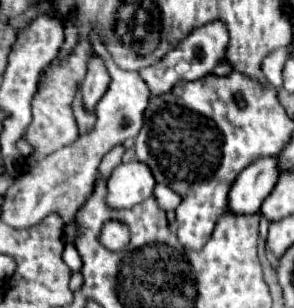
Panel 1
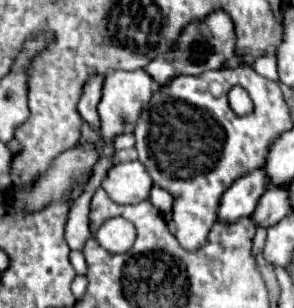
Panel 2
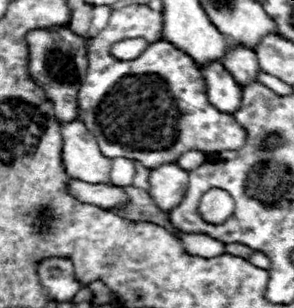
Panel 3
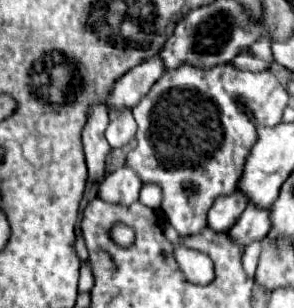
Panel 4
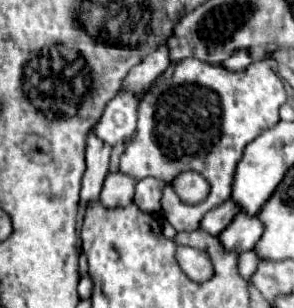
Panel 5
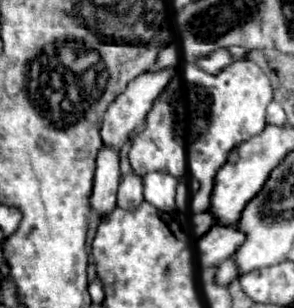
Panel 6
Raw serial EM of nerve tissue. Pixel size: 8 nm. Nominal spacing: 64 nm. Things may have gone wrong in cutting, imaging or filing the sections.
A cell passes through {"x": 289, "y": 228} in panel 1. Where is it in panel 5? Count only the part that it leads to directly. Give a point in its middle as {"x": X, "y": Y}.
{"x": 273, "y": 280}

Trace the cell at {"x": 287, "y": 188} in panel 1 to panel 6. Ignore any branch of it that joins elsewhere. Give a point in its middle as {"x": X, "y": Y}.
{"x": 211, "y": 251}

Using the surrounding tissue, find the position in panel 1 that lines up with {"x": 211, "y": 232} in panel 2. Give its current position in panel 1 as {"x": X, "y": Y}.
{"x": 211, "y": 232}

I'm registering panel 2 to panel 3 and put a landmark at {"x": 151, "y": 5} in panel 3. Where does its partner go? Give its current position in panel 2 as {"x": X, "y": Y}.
{"x": 290, "y": 112}

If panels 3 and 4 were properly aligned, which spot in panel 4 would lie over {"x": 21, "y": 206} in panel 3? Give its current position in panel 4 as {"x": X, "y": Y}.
{"x": 58, "y": 50}

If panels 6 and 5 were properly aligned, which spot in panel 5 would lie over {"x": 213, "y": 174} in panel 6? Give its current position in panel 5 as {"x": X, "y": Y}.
{"x": 225, "y": 172}

